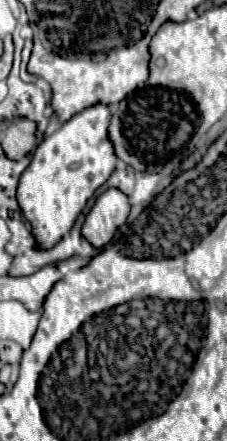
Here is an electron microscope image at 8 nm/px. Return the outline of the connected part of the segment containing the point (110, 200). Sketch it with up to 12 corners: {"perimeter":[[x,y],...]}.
{"perimeter":[[108,188],[82,226],[94,248],[106,246],[130,212],[128,196]]}

